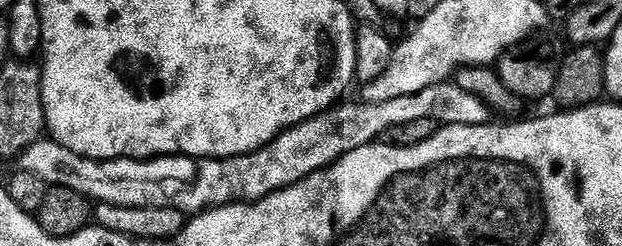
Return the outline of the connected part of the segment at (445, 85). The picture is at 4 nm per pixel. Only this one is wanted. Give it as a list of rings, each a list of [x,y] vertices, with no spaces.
[[[453,80],[432,84],[432,88],[424,88],[424,92],[412,92],[412,96],[396,96],[396,100],[388,100],[384,104],[371,102],[357,105],[339,105],[337,108],[331,108],[317,114],[315,118],[309,118],[308,121],[284,131],[264,148],[231,158],[196,159],[171,156],[168,158],[113,158],[101,162],[95,158],[80,156],[72,152],[72,148],[64,148],[64,144],[59,142],[43,140],[22,151],[20,166],[21,169],[34,173],[44,180],[49,187],[72,188],[72,192],[80,192],[85,198],[98,204],[126,208],[176,208],[188,216],[193,216],[215,210],[217,206],[228,206],[239,202],[259,202],[261,198],[267,198],[278,190],[302,182],[318,170],[333,166],[348,152],[356,152],[356,148],[377,143],[396,124],[408,124],[411,120],[436,120],[442,126],[485,126],[491,121],[490,111],[492,111],[489,102],[478,98],[472,92],[464,92],[464,88],[457,86]]]

